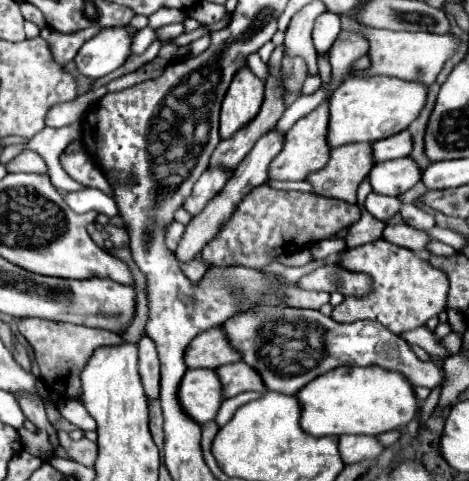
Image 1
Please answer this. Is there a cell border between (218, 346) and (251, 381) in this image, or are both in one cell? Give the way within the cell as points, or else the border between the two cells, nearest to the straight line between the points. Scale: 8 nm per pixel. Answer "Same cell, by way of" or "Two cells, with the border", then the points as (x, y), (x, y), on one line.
Two cells, with the border (215, 369), (219, 368), (220, 366), (223, 366), (224, 364), (239, 362), (241, 359)

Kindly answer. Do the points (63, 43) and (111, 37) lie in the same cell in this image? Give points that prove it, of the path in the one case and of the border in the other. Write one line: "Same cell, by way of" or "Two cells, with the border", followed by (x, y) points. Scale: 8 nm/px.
Two cells, with the border (74, 59), (78, 50), (105, 27)

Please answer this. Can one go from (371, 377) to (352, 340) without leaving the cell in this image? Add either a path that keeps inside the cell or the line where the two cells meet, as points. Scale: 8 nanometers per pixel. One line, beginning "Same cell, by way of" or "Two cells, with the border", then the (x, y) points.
Two cells, with the border (296, 395), (306, 384), (315, 380), (318, 376), (340, 366), (377, 366), (385, 368), (386, 370), (399, 372), (401, 375), (404, 375), (413, 386)

